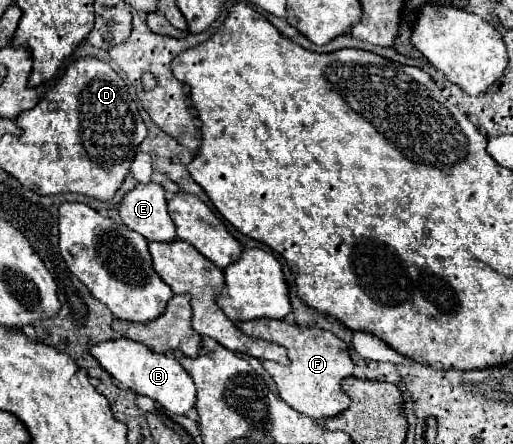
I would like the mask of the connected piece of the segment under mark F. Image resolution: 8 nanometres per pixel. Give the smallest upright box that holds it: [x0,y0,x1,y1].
[237,319,355,423]

